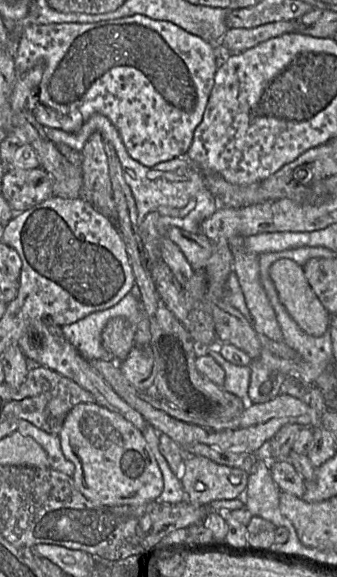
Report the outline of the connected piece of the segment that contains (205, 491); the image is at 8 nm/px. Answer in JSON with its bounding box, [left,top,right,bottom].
[181,454,248,506]

